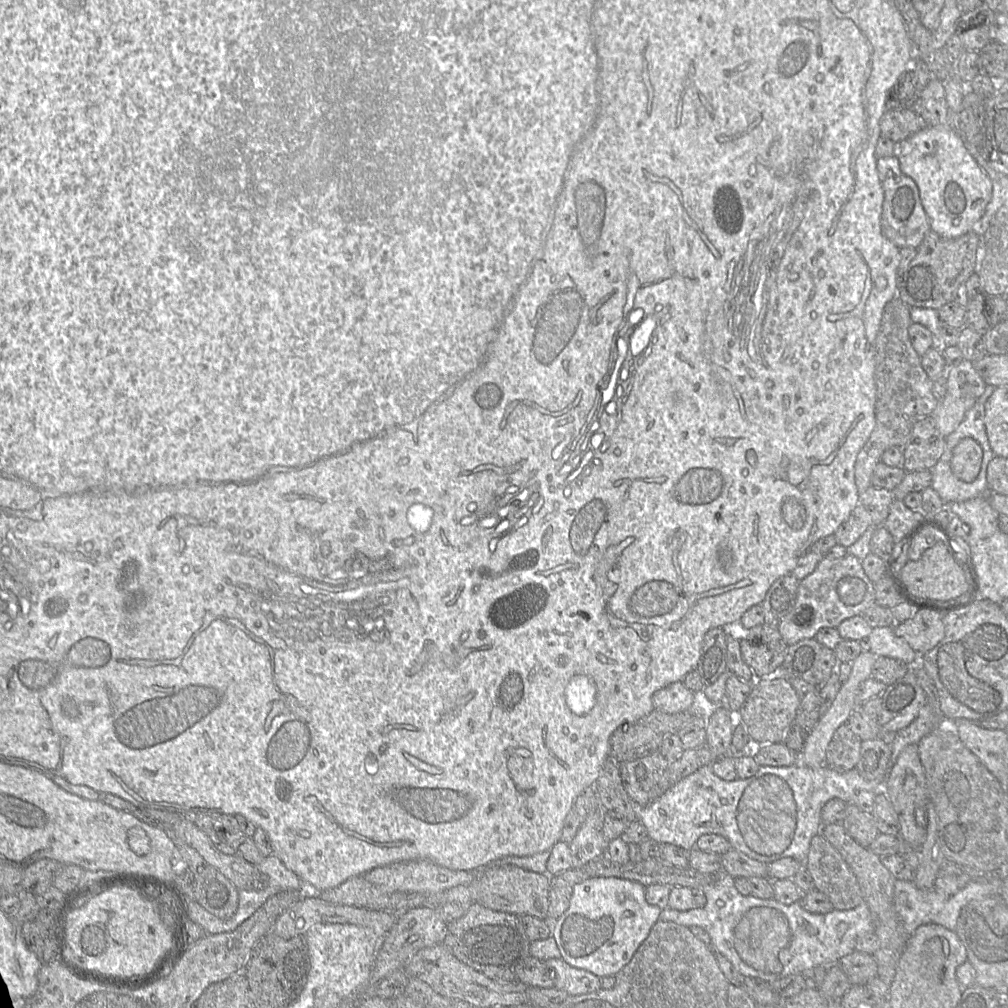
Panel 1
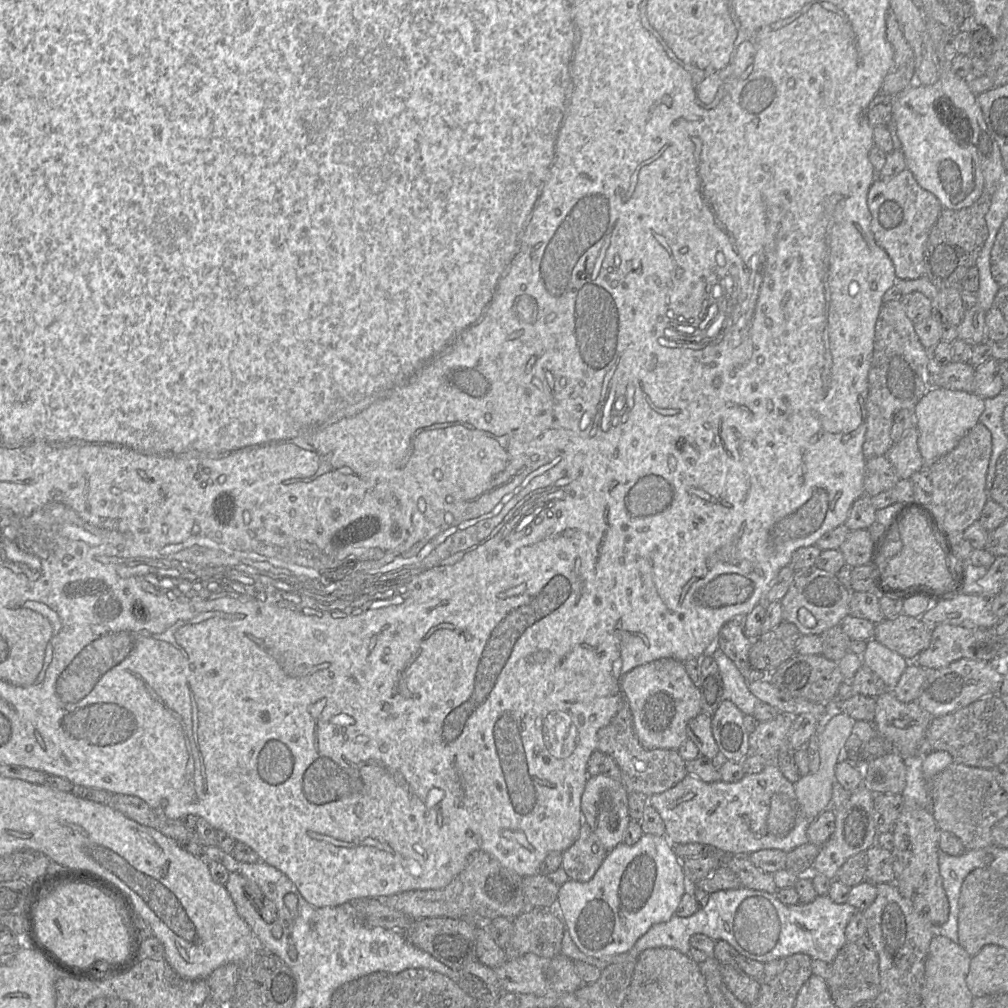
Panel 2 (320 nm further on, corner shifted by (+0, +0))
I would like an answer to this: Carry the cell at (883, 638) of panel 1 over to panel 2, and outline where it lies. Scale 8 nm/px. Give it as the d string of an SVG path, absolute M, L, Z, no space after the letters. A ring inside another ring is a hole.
M874 638L867 641L861 658L863 665L877 674L888 690L892 690L896 686L903 671L911 662Z

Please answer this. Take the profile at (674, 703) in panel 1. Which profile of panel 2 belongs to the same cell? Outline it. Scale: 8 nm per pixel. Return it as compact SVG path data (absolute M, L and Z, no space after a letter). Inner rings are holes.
M661 658L632 669L624 675L621 681L621 691L628 701L637 738L647 749L677 750L688 739L688 722L702 712L700 692L687 674L684 663L676 659Z

